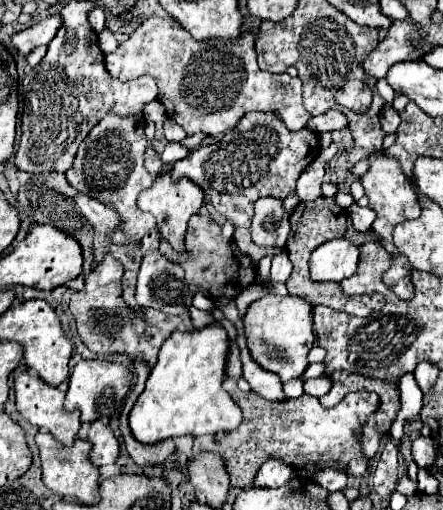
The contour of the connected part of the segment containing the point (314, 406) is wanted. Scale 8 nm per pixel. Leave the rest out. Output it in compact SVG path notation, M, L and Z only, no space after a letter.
M225 379L223 389L237 401L243 411L243 421L237 429L227 433L215 433L207 437L197 437L193 453L213 451L227 461L233 487L249 487L267 457L277 457L289 467L303 467L307 463L327 463L327 461L345 461L349 475L363 475L369 459L363 457L359 445L359 429L367 423L367 417L379 409L379 397L369 391L357 391L345 395L335 407L323 407L317 397L303 395L299 399L289 399L285 403L267 401L257 393L243 393L237 387L235 379Z

